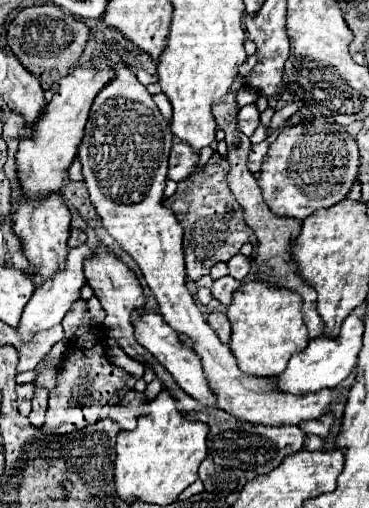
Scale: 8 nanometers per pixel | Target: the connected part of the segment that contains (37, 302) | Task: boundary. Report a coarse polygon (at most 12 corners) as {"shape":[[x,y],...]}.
{"shape":[[87,244],[35,288],[17,332],[33,338],[69,312],[87,284]]}

